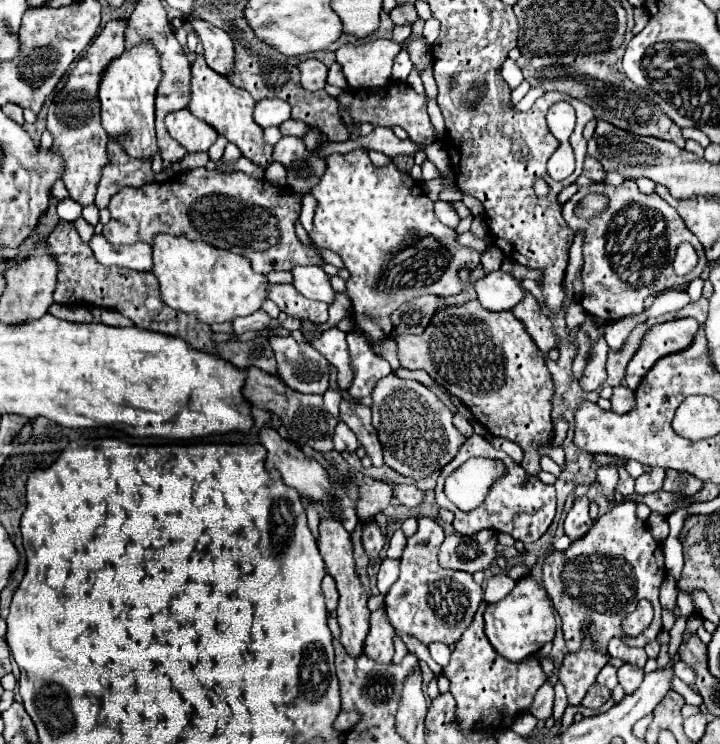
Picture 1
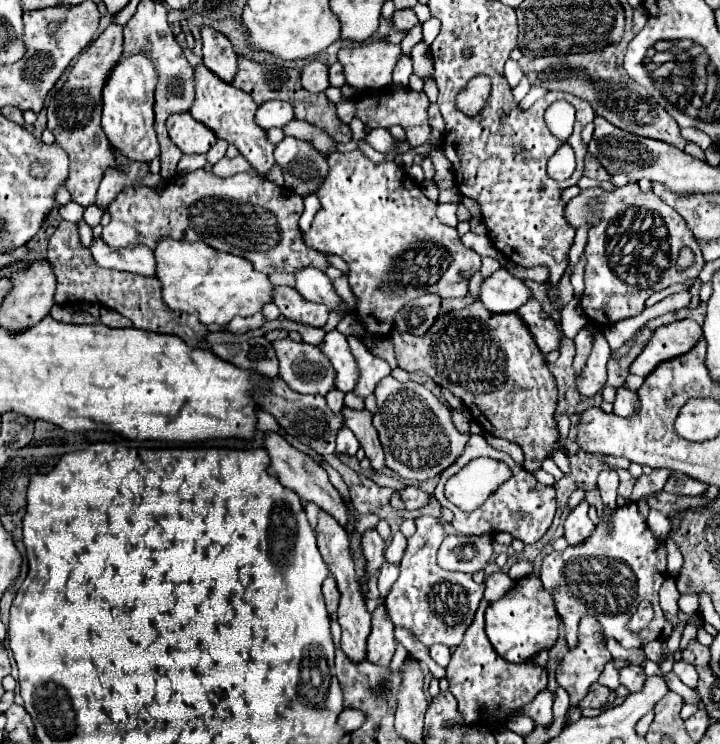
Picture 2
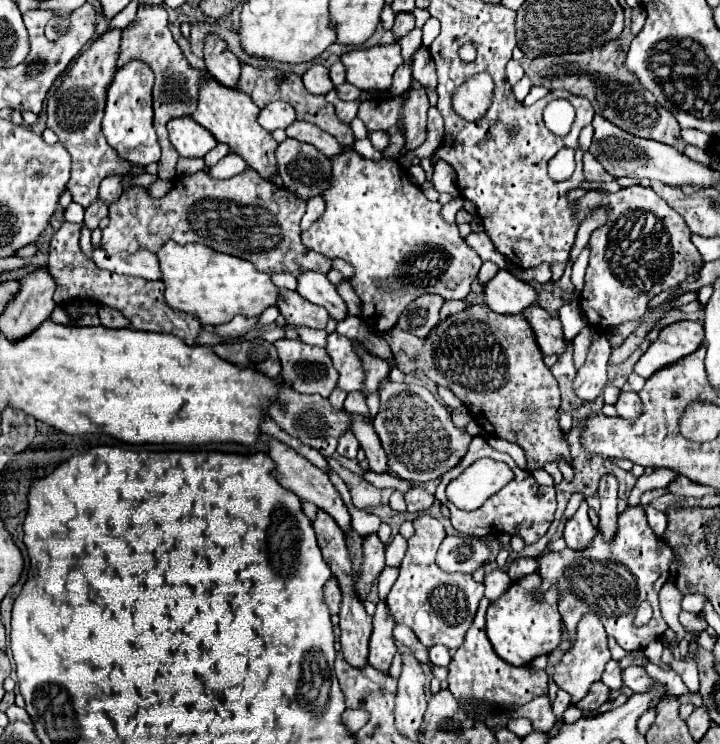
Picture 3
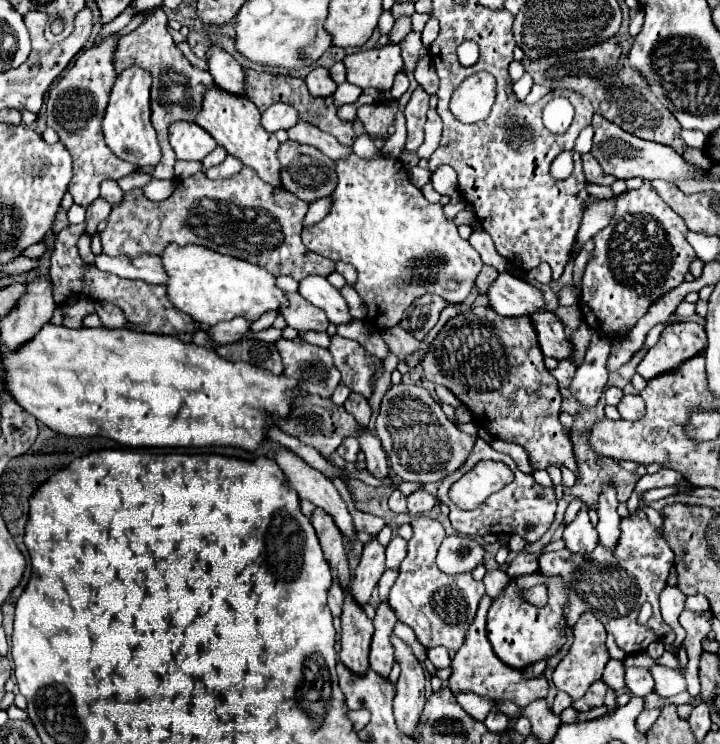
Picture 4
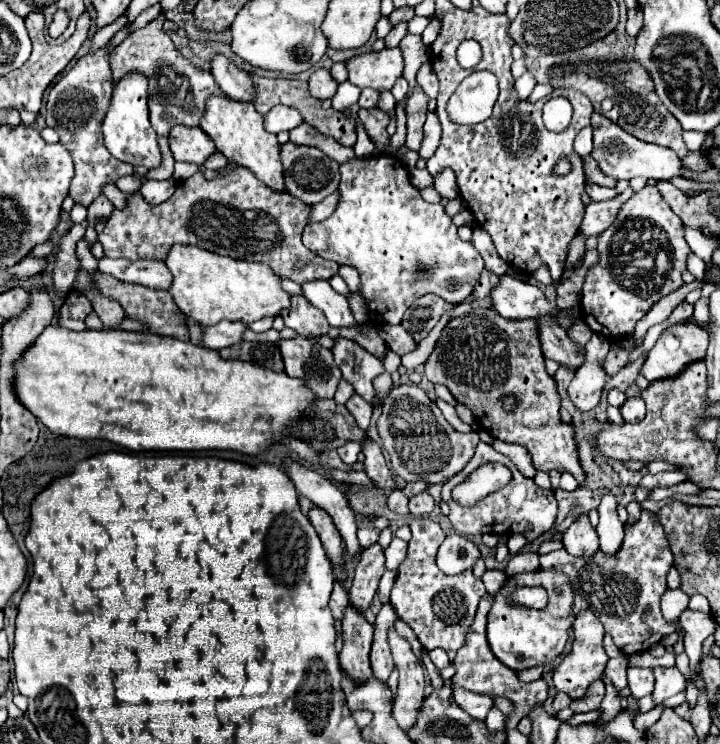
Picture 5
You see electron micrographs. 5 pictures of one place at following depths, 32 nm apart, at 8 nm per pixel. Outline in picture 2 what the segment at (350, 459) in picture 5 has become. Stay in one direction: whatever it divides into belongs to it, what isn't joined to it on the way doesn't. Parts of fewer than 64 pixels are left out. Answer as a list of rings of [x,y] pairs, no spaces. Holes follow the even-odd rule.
[[[346,426],[340,428],[340,436],[336,436],[336,452],[338,454],[350,454],[350,456],[354,456],[358,448],[360,448],[360,444],[358,444],[354,432],[348,430]]]

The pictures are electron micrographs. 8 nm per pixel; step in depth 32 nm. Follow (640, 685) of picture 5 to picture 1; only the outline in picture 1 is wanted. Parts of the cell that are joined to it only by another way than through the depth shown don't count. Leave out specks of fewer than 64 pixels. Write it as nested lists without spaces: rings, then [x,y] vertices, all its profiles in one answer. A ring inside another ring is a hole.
[[[624,664],[618,668],[618,682],[626,694],[634,692],[640,686],[642,678],[644,678],[644,670],[634,666],[634,664]]]

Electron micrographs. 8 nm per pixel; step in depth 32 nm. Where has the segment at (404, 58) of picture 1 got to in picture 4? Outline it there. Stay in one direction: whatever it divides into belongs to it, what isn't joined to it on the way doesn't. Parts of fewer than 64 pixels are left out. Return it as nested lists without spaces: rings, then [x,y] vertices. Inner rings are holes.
[[[400,70],[400,74],[396,74],[396,80],[394,80],[394,86],[392,86],[390,92],[392,92],[394,98],[400,98],[408,90],[408,86],[410,86],[410,80],[408,80],[406,72]]]

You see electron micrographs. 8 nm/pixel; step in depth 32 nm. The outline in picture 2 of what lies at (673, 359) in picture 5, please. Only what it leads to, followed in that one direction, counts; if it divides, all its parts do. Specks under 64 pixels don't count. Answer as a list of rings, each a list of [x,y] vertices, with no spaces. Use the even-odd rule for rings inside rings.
[[[678,320],[666,326],[660,326],[652,332],[652,338],[630,364],[630,374],[648,376],[660,362],[676,358],[688,352],[700,338],[702,328],[696,320]]]

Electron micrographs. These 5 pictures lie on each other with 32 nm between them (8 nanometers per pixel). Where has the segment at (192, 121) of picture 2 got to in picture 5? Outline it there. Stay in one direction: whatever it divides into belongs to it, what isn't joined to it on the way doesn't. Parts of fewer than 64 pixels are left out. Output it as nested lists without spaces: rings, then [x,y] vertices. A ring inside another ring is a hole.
[[[176,126],[170,132],[170,150],[176,160],[202,166],[204,160],[216,150],[216,146],[212,144],[212,140],[208,140],[208,136],[204,136],[202,128]]]

